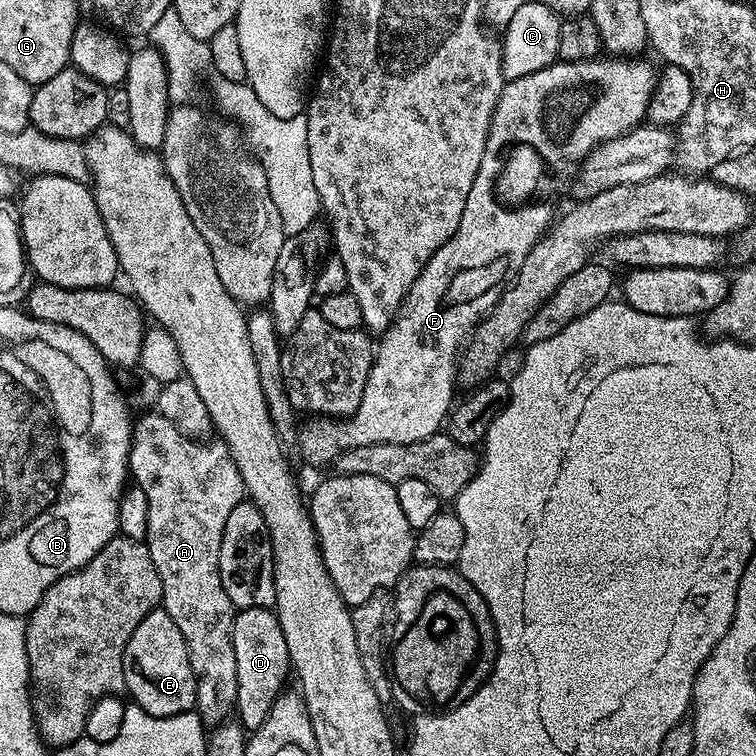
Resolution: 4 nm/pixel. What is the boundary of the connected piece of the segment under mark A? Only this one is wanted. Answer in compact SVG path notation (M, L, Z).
M159 414L151 415L135 421L132 449L128 451L128 470L142 494L146 494L146 506L150 506L146 543L150 558L154 558L158 578L162 578L162 606L170 618L174 618L174 626L182 630L182 638L186 638L186 650L190 654L190 666L196 679L195 711L205 725L219 726L233 715L238 694L238 661L234 658L232 641L234 609L230 594L226 594L222 586L220 551L224 548L224 533L245 499L244 483L225 444L206 444L210 442L184 436L173 424L166 422L166 418Z

